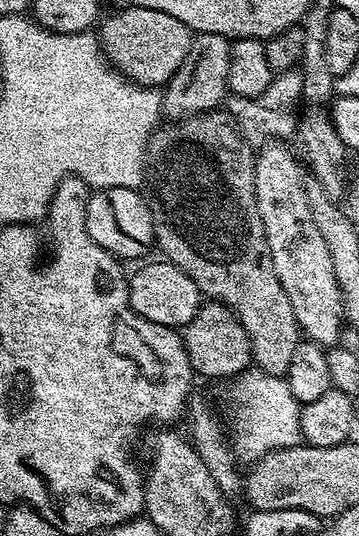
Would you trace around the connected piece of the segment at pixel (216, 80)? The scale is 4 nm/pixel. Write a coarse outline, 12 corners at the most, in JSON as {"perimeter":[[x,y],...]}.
{"perimeter":[[195,33],[163,85],[163,115],[219,109],[229,95],[230,41]]}

